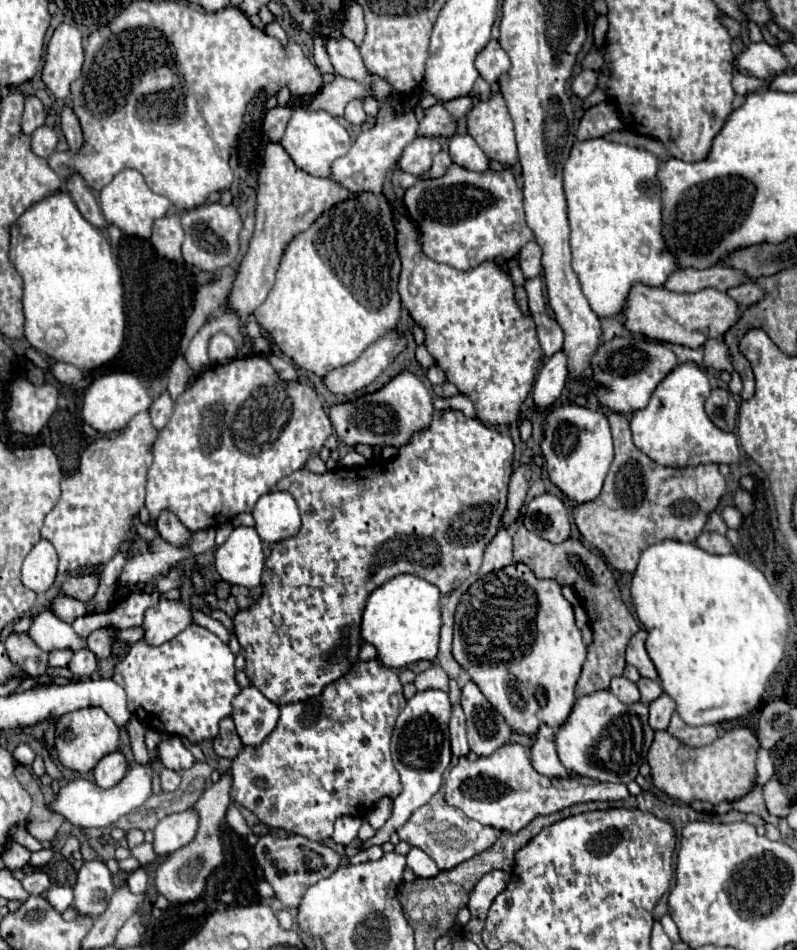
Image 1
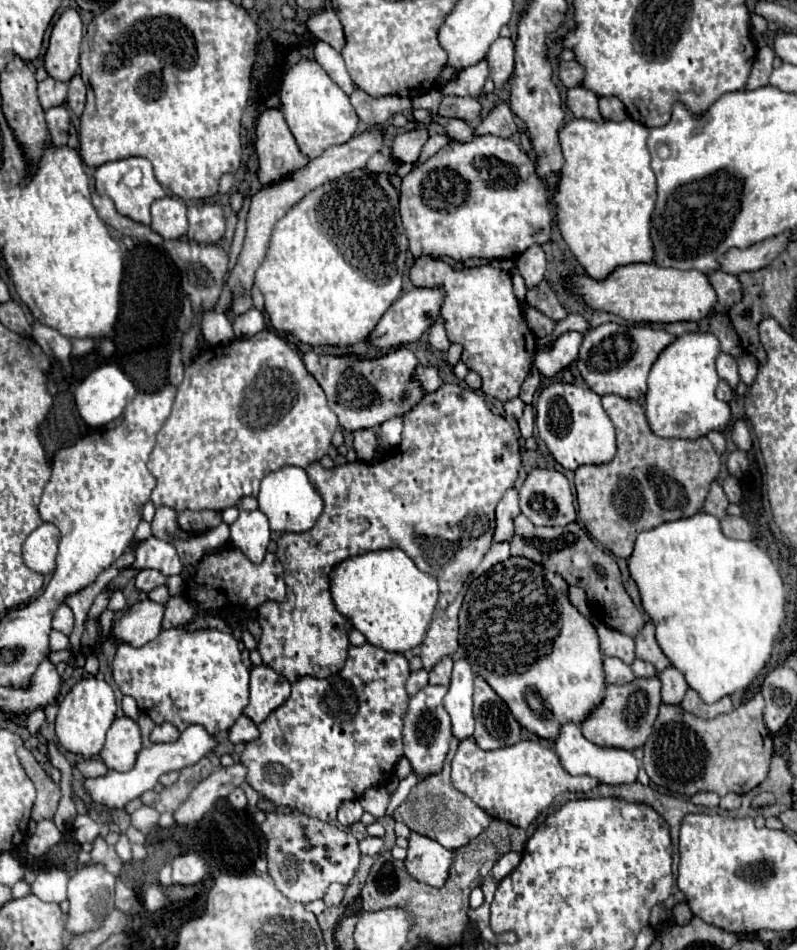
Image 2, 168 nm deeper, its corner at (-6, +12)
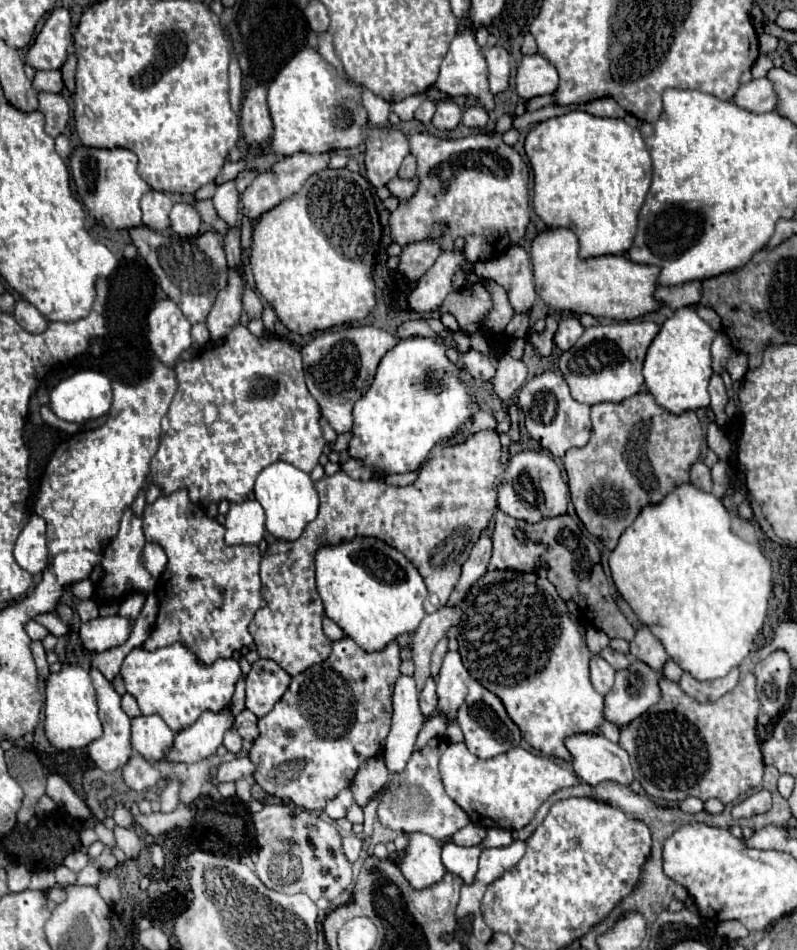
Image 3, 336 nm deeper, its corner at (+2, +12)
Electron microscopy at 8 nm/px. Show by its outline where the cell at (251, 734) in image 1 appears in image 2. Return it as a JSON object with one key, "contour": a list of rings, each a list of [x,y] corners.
{"contour":[[[256,666],[250,672],[250,702],[244,708],[244,714],[250,716],[256,724],[268,718],[290,696],[290,682],[274,672],[270,666]]]}

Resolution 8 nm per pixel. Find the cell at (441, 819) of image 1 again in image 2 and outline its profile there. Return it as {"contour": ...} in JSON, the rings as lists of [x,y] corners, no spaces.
{"contour":[[[450,756],[438,774],[430,774],[420,780],[408,794],[408,798],[394,810],[394,820],[404,822],[412,832],[438,840],[444,848],[460,848],[474,840],[488,824],[490,816],[478,808],[468,796],[458,792],[450,782]]]}

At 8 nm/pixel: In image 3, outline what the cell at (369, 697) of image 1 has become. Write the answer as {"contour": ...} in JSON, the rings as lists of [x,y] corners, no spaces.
{"contour":[[[342,638],[332,644],[332,654],[322,664],[310,666],[302,674],[294,676],[284,696],[276,706],[258,720],[260,736],[252,742],[248,752],[254,760],[254,782],[264,788],[266,794],[290,800],[304,810],[324,810],[326,804],[344,788],[352,784],[358,768],[368,760],[384,752],[386,736],[390,732],[392,718],[392,692],[400,678],[400,648],[398,642],[388,644],[382,652],[364,652],[352,638]]]}

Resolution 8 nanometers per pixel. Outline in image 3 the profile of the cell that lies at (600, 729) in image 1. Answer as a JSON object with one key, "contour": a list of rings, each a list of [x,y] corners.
{"contour":[[[636,660],[632,664],[632,670],[616,672],[616,684],[606,694],[604,718],[618,728],[624,728],[638,716],[642,716],[658,700],[658,672]]]}

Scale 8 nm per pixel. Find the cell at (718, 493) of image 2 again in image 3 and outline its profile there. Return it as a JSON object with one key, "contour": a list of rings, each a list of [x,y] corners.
{"contour":[[[696,462],[692,468],[690,468],[690,480],[696,488],[702,488],[704,492],[712,492],[712,476],[710,476],[710,470],[704,462]]]}

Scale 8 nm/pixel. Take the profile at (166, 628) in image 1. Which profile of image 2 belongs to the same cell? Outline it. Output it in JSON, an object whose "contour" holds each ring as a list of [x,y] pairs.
{"contour":[[[142,600],[134,606],[130,606],[122,618],[118,618],[112,624],[112,638],[118,644],[130,644],[130,646],[144,646],[146,642],[154,640],[162,630],[162,616],[164,616],[164,604],[154,604],[152,600]]]}

